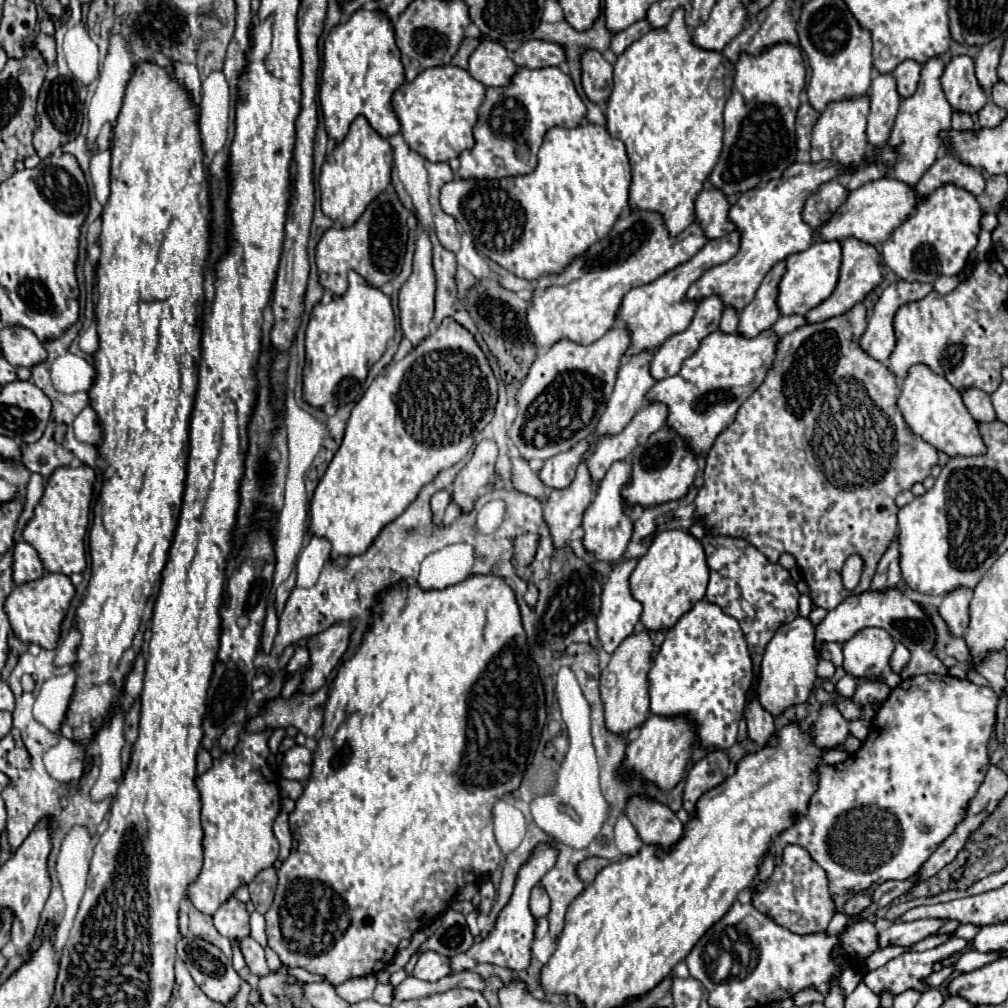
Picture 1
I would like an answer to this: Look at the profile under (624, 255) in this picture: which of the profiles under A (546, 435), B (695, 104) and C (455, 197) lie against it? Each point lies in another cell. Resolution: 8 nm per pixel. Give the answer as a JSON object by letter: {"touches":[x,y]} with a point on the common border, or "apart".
{"A":{"touches":[576,343]},"B":{"touches":[662,221]},"C":{"touches":[582,252]}}

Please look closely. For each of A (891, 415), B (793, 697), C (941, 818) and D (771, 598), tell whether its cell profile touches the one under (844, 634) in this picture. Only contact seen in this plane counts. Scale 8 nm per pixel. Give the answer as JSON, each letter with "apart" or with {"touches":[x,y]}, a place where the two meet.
{"A":{"touches":[847,597]},"B":{"touches":[814,640]},"C":{"touches":[925,673]},"D":"apart"}

